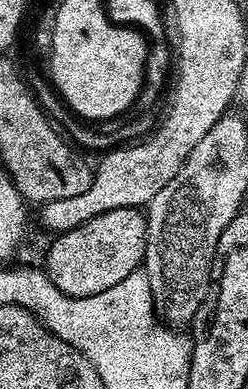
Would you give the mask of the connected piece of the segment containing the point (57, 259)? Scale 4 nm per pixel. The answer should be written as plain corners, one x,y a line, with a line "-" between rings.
133,206
112,208
112,212
96,216
80,224
80,228
72,228
72,232
59,234
53,241
44,263
52,284
56,284
56,288
70,298
92,296
96,292
104,292
104,288
112,288
112,284
120,284
124,276
143,265
146,256
146,215

